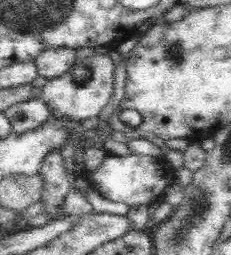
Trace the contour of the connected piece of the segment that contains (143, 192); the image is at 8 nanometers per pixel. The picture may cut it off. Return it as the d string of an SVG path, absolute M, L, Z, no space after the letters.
M137 153L130 156L107 154L98 168L88 172L87 178L90 180L90 185L104 198L123 203L127 208L139 204L148 205L157 196L164 194L165 188L170 184L170 176L162 164L162 159Z

